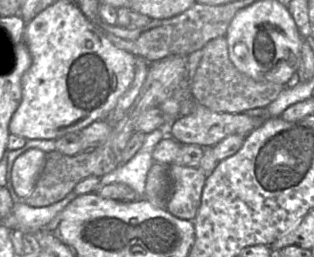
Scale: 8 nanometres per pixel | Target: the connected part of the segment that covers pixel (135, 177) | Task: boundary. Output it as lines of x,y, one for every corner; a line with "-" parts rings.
160,128
147,133
141,148
125,164
118,165
112,172
100,177
92,193
96,193
108,184
122,183
131,187
139,198
144,198
148,172
155,163
152,152
155,146
164,139

